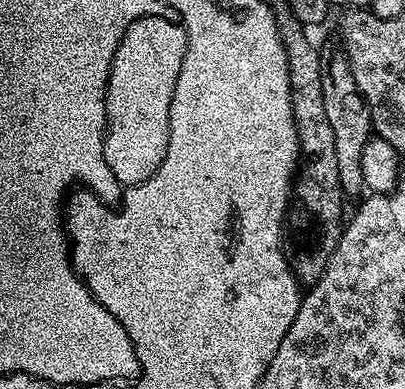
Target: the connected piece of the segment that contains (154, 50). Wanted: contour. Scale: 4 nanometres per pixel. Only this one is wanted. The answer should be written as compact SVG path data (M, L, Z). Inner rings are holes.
M145 16L133 20L121 36L110 64L109 80L106 82L106 128L103 133L102 152L105 164L123 187L136 186L153 176L164 162L171 135L172 94L180 75L181 62L187 51L187 29L177 20L169 21L163 16Z

